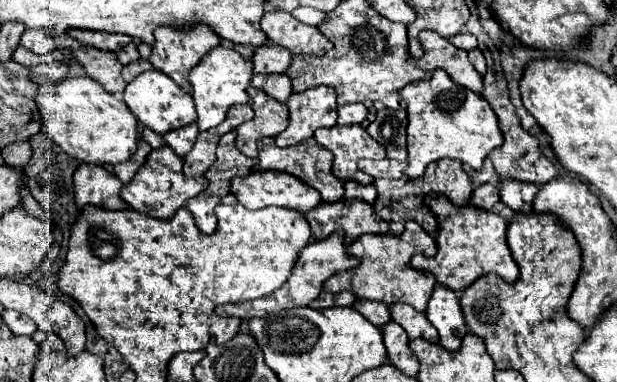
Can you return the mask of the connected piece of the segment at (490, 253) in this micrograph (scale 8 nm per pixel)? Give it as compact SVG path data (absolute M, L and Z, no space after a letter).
M484 183L472 193L472 205L452 205L444 195L430 193L426 195L426 205L434 211L438 217L440 229L438 229L438 253L434 257L424 257L424 255L414 255L412 257L412 267L418 271L428 271L436 277L436 281L454 293L462 293L468 285L472 285L478 277L496 273L502 277L506 283L514 283L518 279L518 265L510 255L508 243L506 243L506 229L508 221L502 219L500 215L486 211L492 209L500 201L498 187L492 183Z

